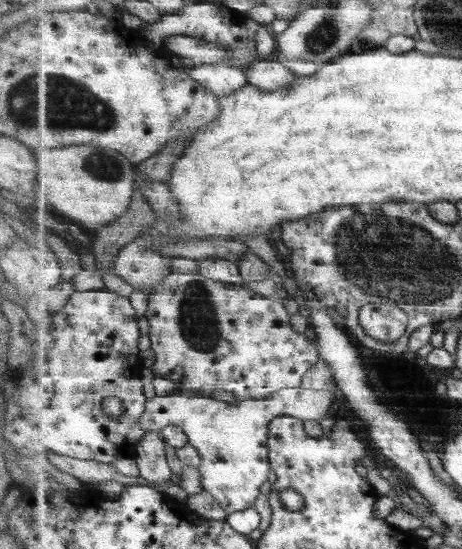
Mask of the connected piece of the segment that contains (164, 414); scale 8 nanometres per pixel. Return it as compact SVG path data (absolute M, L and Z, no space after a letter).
M301 387L286 388L275 393L268 399L236 400L233 403L219 401L210 395L190 395L177 392L167 396L154 396L149 399L149 405L142 418L142 425L148 432L160 432L177 425L183 427L188 434L192 446L202 454L202 474L204 491L217 497L226 509L228 515L246 511L256 506L258 498L262 495L262 485L270 481L272 473L272 461L270 458L271 424L275 419L282 416L298 416L304 421L318 420L326 425L330 419L325 418L326 413L332 409L334 394L331 390L314 390Z

